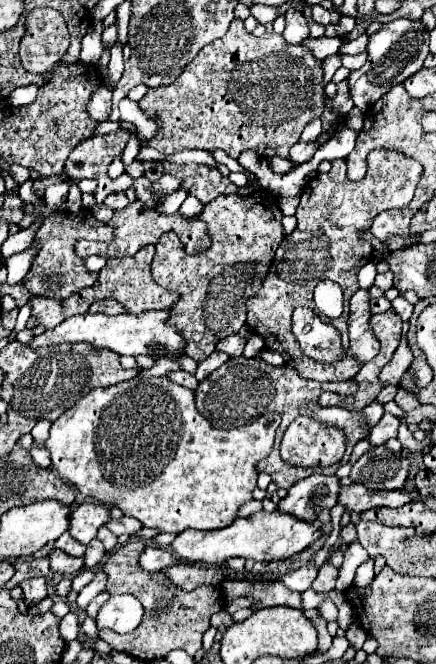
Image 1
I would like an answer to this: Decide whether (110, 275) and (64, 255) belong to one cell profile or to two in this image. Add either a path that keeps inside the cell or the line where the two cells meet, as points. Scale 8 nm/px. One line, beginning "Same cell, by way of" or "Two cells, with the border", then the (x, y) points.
Two cells, with the border (61, 302), (64, 302), (74, 293), (95, 285), (99, 272)

